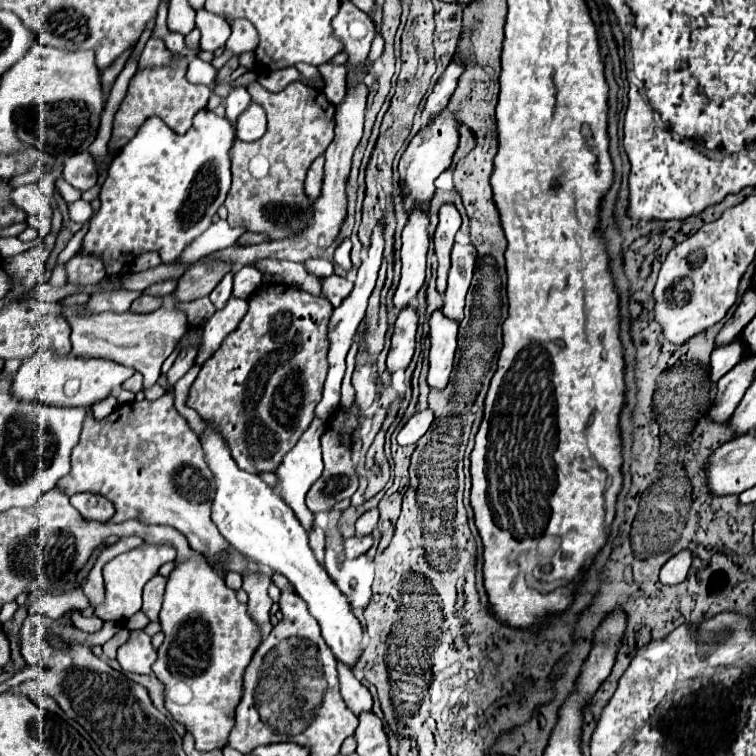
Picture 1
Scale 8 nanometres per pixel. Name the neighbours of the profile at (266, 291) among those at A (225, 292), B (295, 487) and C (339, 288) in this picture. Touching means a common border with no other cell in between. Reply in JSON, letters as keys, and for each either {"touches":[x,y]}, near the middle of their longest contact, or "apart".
{"A":"apart","B":{"touches":[293,446]},"C":{"touches":[330,302]}}

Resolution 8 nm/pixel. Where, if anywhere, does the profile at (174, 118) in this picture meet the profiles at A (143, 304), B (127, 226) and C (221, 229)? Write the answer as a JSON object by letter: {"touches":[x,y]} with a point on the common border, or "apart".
{"A":"apart","B":{"touches":[165,123]},"C":"apart"}

